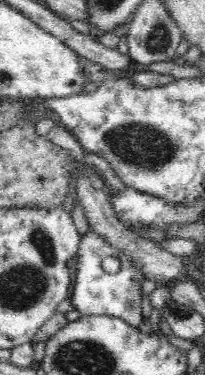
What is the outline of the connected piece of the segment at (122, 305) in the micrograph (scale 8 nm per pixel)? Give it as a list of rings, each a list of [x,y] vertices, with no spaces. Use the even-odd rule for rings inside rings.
[[[91,230],[80,241],[77,258],[73,263],[72,293],[69,298],[73,310],[79,312],[80,316],[118,317],[138,328],[144,320],[141,307],[143,298],[140,293],[140,282],[144,280],[142,273],[133,267],[133,262],[127,255],[111,247],[102,237]],[[109,256],[114,256],[121,262],[120,271],[114,275],[106,273],[101,267],[103,259]]]

